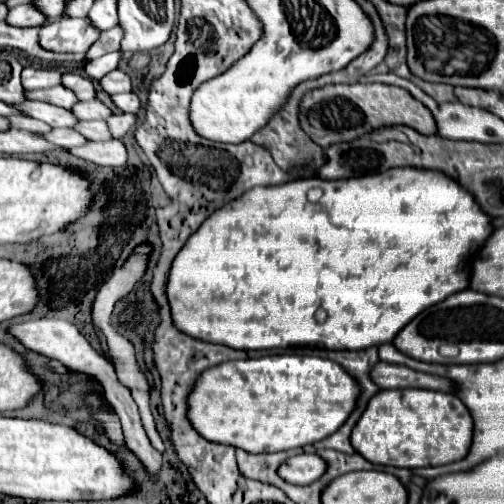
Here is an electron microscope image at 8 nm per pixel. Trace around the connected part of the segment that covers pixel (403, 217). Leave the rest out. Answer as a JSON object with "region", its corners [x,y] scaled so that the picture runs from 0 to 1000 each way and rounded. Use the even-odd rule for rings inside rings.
{"region":[[[782,333],[758,345],[710,349],[690,357],[579,357],[552,369],[512,369],[476,385],[464,401],[440,409],[401,448],[381,464],[381,472],[361,488],[349,504],[333,560],[329,560],[329,591],[341,619],[341,639],[353,655],[377,663],[381,671],[425,679],[440,687],[456,687],[468,694],[532,694],[532,690],[571,690],[571,687],[603,687],[603,683],[635,683],[655,694],[718,694],[734,687],[754,687],[778,679],[782,667],[813,639],[825,623],[853,611],[857,603],[877,599],[901,579],[929,571],[933,544],[933,512],[944,496],[956,492],[964,472],[972,468],[972,429],[956,425],[944,409],[937,385],[925,385],[905,361],[885,353],[881,345],[865,345],[857,337],[829,333]],[[635,373],[639,389],[631,401],[611,397],[611,377]],[[556,619],[631,619],[631,623],[556,623]]]}

